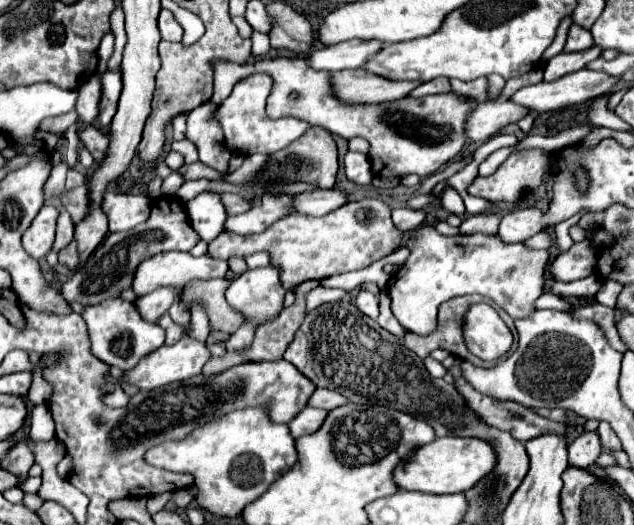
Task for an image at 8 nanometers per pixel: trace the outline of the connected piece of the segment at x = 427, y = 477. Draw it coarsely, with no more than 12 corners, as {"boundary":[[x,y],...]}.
{"boundary":[[436,438],[398,468],[400,490],[456,494],[496,464],[486,440]]}

